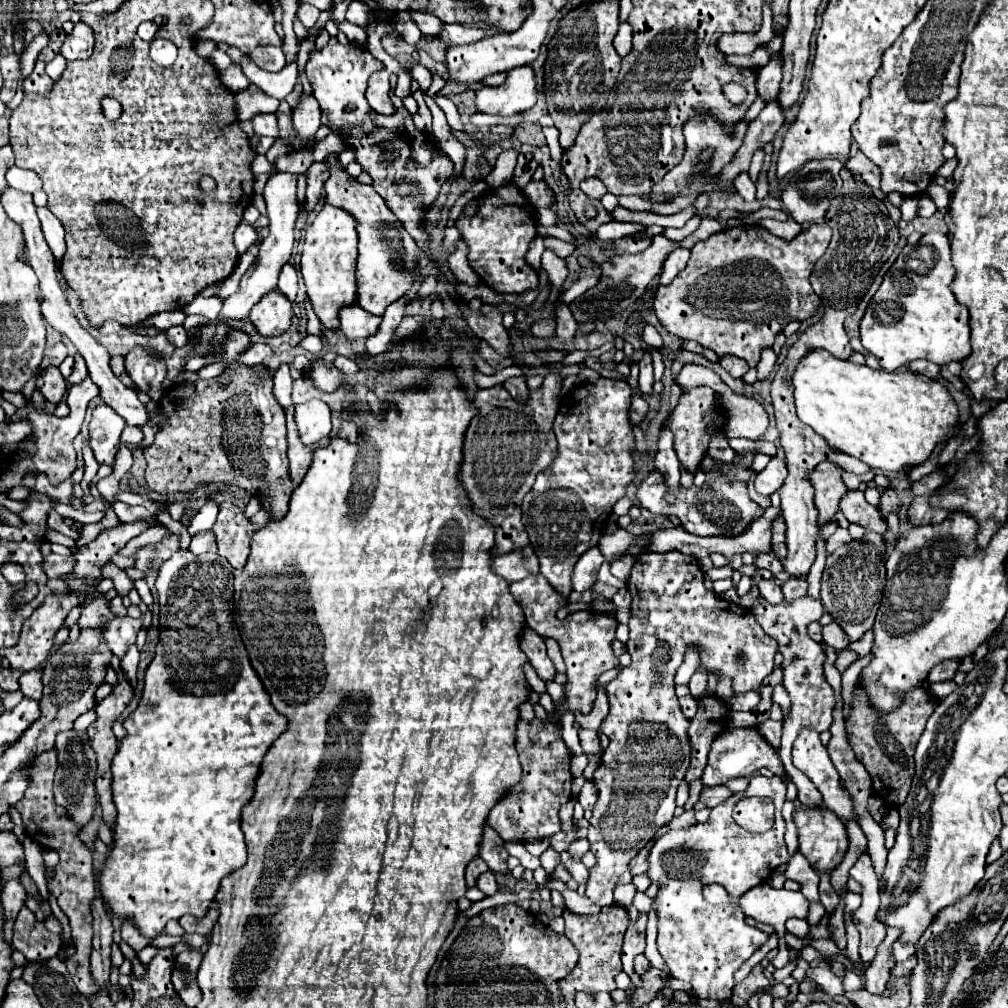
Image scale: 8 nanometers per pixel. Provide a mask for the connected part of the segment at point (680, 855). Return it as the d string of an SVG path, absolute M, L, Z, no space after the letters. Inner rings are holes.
M751 776L747 790L731 794L715 806L707 822L697 822L685 830L669 830L649 852L647 876L659 886L655 896L659 928L657 948L669 966L671 976L689 982L695 998L729 1000L735 986L733 974L769 938L769 934L747 924L739 906L711 906L703 898L703 888L709 884L721 884L733 898L737 898L737 894L765 882L771 872L787 860L783 840L785 820L781 816L787 786L781 780L781 776ZM751 796L771 798L775 804L775 824L763 834L751 834L731 818L735 802Z

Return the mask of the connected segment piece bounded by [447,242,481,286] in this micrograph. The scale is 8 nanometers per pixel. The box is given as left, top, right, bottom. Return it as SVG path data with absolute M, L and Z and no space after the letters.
M459 242L455 254L451 254L447 258L447 264L449 264L449 270L453 272L457 284L465 284L465 286L479 286L479 276L475 274L475 270L469 266L467 262L467 250L465 250L465 244Z

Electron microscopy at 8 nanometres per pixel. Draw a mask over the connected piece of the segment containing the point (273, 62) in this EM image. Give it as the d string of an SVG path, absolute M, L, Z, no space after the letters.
M259 46L249 56L259 68L272 73L279 72L285 66L285 54L279 46Z

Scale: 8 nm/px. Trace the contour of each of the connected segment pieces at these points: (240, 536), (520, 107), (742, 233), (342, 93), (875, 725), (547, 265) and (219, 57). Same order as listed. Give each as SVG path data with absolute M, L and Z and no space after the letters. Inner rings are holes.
M231 502L219 506L219 516L213 526L219 556L223 556L237 570L241 570L247 562L253 530L253 524L243 516L237 506L233 506Z
M529 66L513 68L507 72L507 82L503 86L477 90L477 112L499 118L517 116L519 112L535 106L535 86L535 74Z
M829 224L805 228L791 242L773 236L763 226L735 226L697 242L691 248L687 266L673 278L671 284L659 286L655 292L655 312L663 328L679 338L695 340L705 348L711 348L717 356L731 354L747 360L749 366L757 366L761 348L773 346L775 334L781 332L791 320L805 320L813 316L821 304L821 298L813 292L809 276L815 262L825 254L831 242Z
M331 38L329 44L323 46L321 50L313 48L309 52L305 74L307 80L311 82L313 96L321 104L323 110L321 122L333 130L341 130L347 134L347 142L357 148L357 162L363 166L365 172L371 174L371 178L375 180L375 190L383 196L387 206L395 210L395 214L399 216L403 216L401 214L403 210L409 214L411 212L417 214L435 200L441 184L453 174L453 162L447 156L433 154L429 146L429 136L415 128L411 114L405 110L403 102L393 94L397 76L391 76L391 92L389 92L397 112L385 116L369 106L365 98L369 76L383 68L385 68L383 62L379 62L367 48L353 44L343 46L339 44L337 38ZM387 150L397 150L401 154L397 168L395 164L389 166L379 164Z
M921 686L921 690L911 690L905 696L905 702L901 704L901 708L895 710L893 714L873 714L873 710L869 710L869 702L865 702L865 698L861 698L861 690L855 690L853 710L847 720L849 744L855 752L855 756L859 758L859 762L867 768L867 772L873 780L875 794L879 798L883 798L887 804L901 804L909 794L909 786L911 786L911 780L915 774L913 750L917 744L917 738L925 730L927 718L933 714L937 702L939 700L935 696L931 696L925 686Z
M545 250L543 252L543 258L541 258L541 266L547 270L547 274L549 274L549 282L553 284L553 286L561 286L563 284L563 280L567 278L567 266L565 266L565 260L563 258L559 258L559 256L555 256L551 250Z
M215 50L215 52L209 56L209 60L211 60L211 64L215 66L217 72L223 72L223 70L227 70L227 68L233 64L223 50Z

